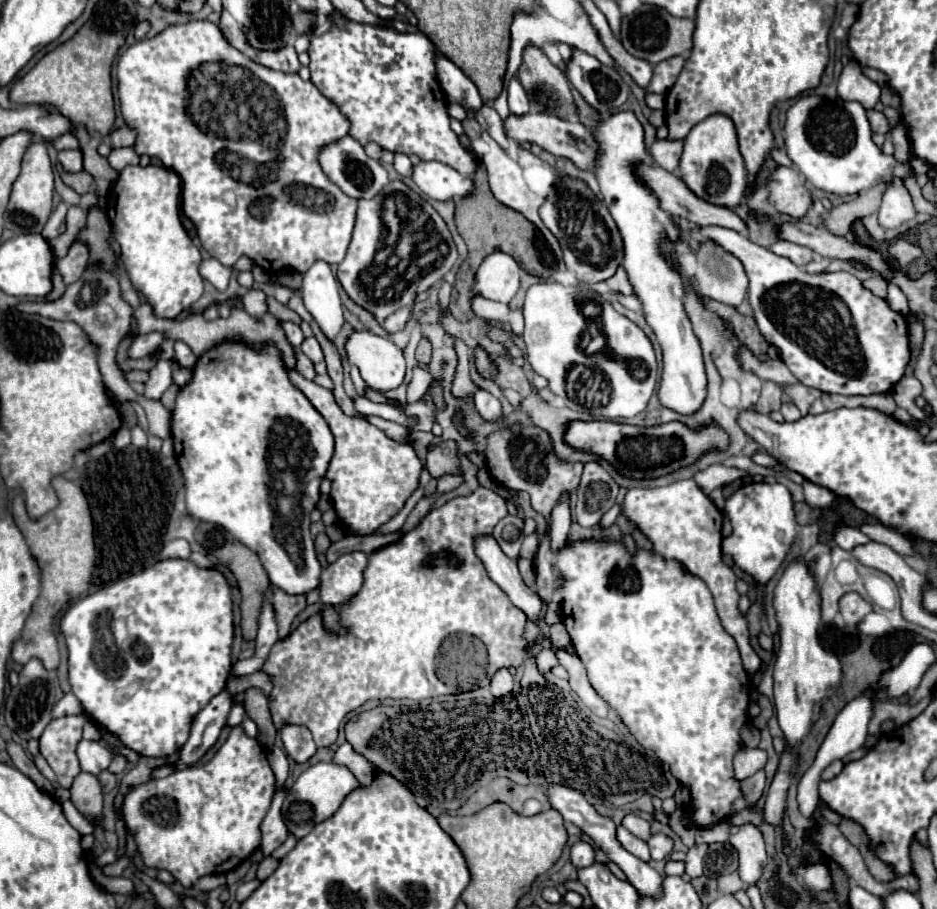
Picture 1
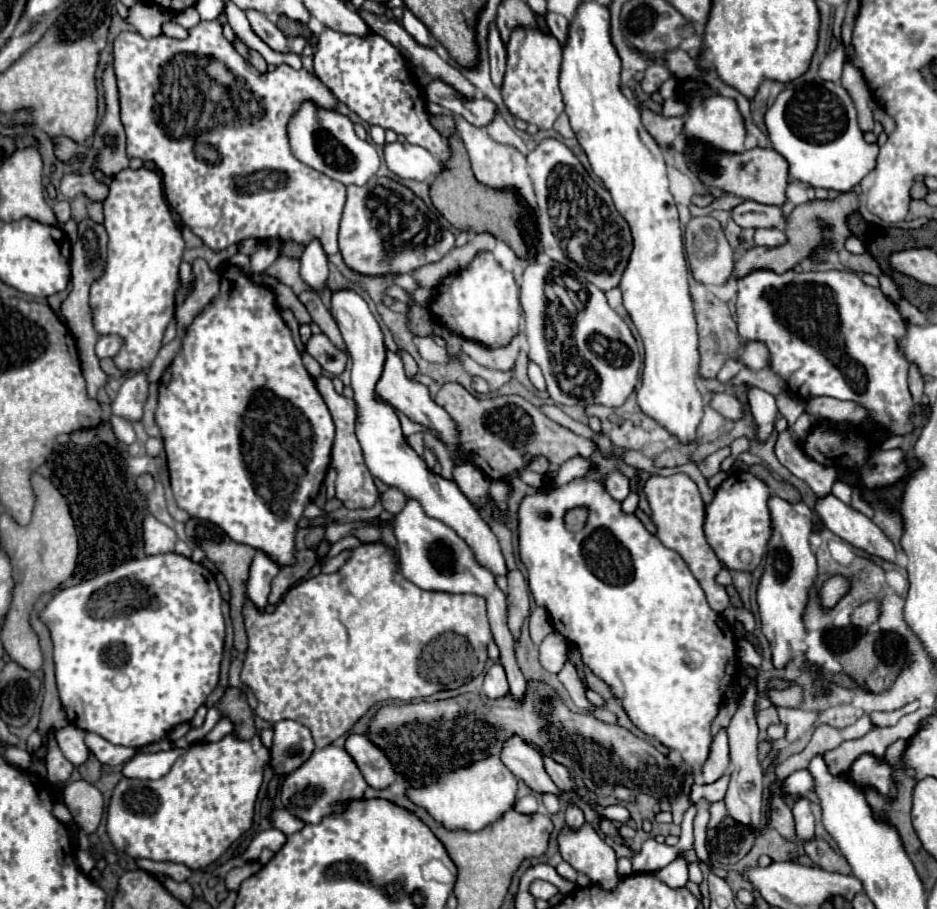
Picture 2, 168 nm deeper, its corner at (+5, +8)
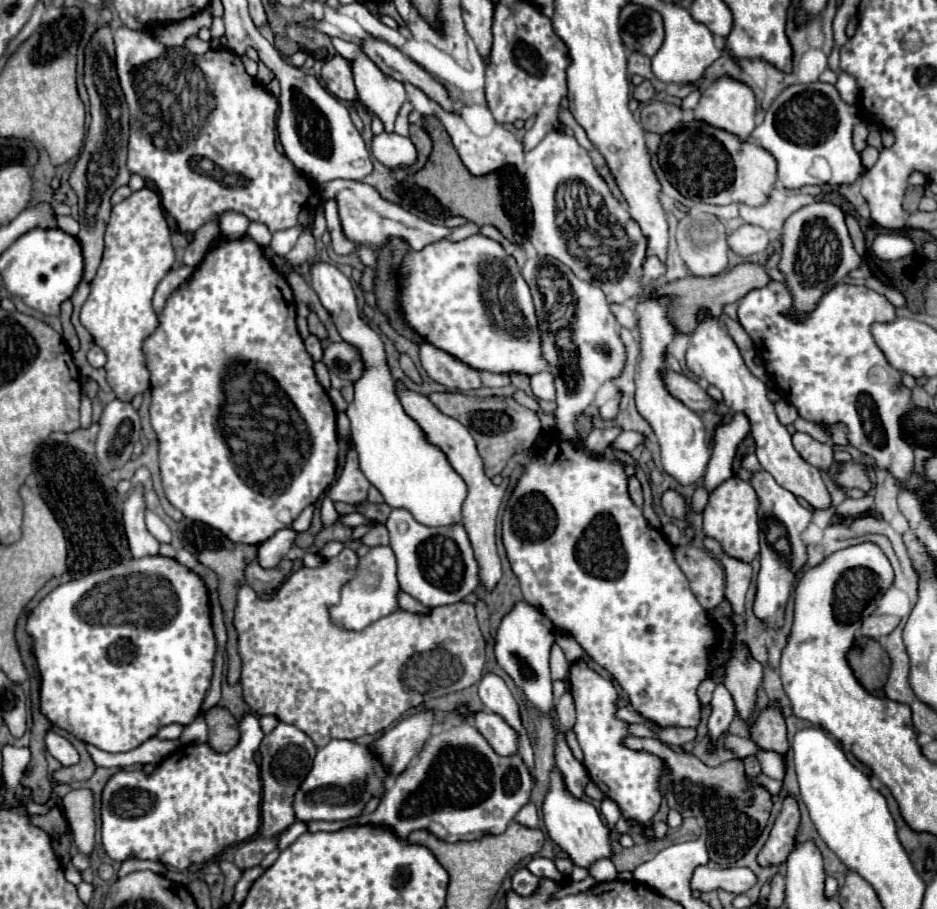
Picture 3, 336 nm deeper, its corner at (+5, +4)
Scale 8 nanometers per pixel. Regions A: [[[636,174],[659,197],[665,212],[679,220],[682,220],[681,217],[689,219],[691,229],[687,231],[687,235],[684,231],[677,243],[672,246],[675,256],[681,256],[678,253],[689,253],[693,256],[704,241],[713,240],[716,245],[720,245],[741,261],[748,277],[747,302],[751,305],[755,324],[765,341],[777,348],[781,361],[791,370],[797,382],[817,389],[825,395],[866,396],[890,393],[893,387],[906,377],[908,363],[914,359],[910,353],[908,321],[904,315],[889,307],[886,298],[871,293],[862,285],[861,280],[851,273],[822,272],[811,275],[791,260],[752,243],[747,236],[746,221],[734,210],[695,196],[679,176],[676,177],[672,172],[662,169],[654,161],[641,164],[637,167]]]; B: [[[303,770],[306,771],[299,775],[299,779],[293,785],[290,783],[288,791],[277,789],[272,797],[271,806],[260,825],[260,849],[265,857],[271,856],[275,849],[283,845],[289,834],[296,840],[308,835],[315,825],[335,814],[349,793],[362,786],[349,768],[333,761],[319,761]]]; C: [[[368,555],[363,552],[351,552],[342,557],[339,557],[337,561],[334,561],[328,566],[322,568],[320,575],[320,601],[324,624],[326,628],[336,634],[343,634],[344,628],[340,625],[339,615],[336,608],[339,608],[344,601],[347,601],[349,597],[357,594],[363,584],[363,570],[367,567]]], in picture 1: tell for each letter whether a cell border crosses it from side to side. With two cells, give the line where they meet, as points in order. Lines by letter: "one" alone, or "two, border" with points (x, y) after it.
A: two, border (691, 224), (694, 223), (701, 226), (718, 225), (731, 228), (746, 235)
B: two, border (286, 791), (281, 804), (281, 815), (286, 829), (290, 833)
C: one

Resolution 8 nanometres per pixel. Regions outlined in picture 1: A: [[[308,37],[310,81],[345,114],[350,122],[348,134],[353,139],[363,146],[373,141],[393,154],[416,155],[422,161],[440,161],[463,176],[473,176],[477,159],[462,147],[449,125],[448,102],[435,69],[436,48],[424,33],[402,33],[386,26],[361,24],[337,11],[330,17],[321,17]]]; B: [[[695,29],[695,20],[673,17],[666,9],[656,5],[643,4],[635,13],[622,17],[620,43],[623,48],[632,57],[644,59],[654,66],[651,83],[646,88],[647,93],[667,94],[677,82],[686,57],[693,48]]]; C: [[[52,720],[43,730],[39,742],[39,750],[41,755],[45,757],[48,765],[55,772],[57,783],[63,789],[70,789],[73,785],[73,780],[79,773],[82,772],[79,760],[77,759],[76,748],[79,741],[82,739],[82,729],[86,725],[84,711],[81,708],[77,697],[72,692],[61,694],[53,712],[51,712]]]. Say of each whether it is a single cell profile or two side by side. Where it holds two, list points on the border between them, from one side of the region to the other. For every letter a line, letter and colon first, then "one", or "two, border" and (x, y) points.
A: one
B: two, border (685, 57), (683, 55), (675, 55), (653, 65)
C: two, border (83, 714), (64, 714), (52, 720)

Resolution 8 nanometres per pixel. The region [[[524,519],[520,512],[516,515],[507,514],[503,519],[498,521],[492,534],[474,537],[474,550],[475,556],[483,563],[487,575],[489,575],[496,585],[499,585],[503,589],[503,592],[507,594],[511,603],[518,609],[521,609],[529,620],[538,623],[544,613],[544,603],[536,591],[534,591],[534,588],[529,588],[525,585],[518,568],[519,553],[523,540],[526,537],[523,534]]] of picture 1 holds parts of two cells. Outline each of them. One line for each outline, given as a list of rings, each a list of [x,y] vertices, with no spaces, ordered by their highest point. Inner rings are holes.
[[[520,512],[516,515],[507,514],[498,521],[492,531],[503,553],[511,559],[518,560],[523,540],[526,537],[523,534],[524,519]]]
[[[492,534],[474,537],[474,550],[487,575],[503,589],[511,603],[521,609],[532,622],[540,622],[545,609],[544,603],[534,588],[525,585],[518,568],[518,560],[505,555]]]

